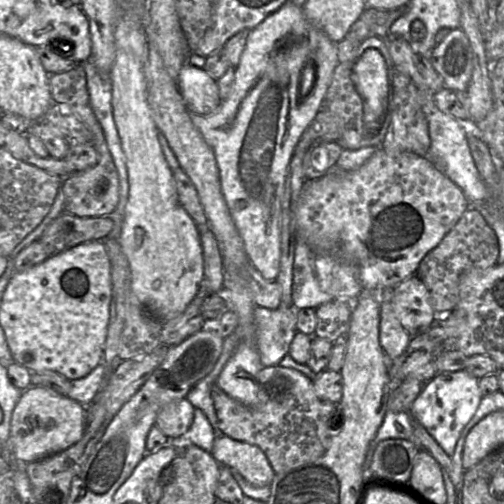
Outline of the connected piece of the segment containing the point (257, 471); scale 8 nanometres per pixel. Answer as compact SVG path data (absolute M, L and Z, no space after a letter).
M217 434L211 451L221 465L234 468L255 487L271 485L275 472L266 454L256 445Z

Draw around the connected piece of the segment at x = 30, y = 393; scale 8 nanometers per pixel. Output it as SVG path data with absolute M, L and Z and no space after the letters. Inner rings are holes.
M29 387L23 391L13 410L10 426L12 452L22 464L36 462L76 444L83 437L86 426L86 406L50 388Z

